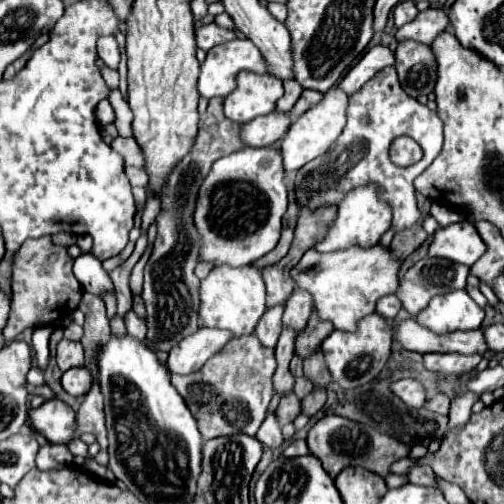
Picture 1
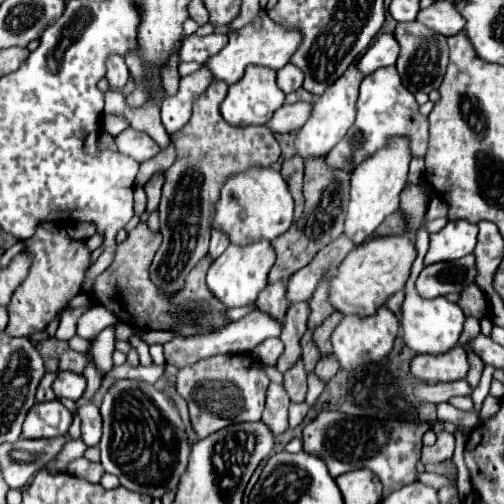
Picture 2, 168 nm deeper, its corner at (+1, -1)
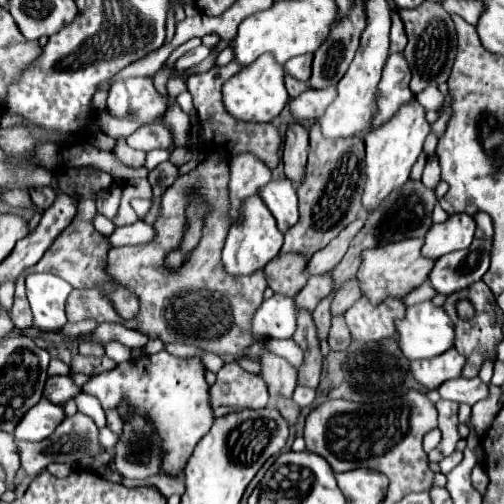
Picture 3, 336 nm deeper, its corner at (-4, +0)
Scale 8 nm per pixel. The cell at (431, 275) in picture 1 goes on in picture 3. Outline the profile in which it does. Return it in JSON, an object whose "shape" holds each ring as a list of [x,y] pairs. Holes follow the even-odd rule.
{"shape":[[[474,239],[470,249],[454,251],[440,257],[430,273],[430,283],[438,293],[450,295],[482,279],[490,265],[492,239]]]}

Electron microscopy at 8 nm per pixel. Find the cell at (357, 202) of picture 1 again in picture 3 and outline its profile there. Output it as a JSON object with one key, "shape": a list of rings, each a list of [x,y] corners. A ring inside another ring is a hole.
{"shape":[[[412,97],[408,103],[404,103],[386,123],[372,129],[364,135],[366,143],[366,189],[364,189],[364,211],[370,211],[380,205],[382,199],[390,195],[390,191],[402,187],[404,181],[410,177],[410,169],[416,163],[422,143],[426,135],[430,133],[430,123],[426,121],[426,109]]]}

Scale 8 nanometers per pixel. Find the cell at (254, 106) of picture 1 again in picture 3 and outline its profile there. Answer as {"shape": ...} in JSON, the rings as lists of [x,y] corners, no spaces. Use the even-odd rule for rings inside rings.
{"shape":[[[262,55],[258,57],[258,61],[254,61],[254,65],[246,65],[240,73],[230,77],[222,87],[222,95],[226,111],[232,117],[250,123],[268,123],[278,117],[288,103],[288,91],[284,87],[284,67],[278,65],[274,57]]]}

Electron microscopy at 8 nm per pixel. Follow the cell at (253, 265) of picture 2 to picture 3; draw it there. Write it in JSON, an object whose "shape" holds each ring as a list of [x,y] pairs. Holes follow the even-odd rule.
{"shape":[[[254,193],[252,197],[246,197],[240,209],[242,209],[240,217],[230,227],[226,245],[222,251],[222,261],[230,275],[246,275],[246,273],[254,273],[260,267],[266,267],[266,263],[270,263],[280,253],[282,243],[284,243],[284,235],[278,231],[270,209],[266,207],[266,203],[262,201],[258,193]]]}

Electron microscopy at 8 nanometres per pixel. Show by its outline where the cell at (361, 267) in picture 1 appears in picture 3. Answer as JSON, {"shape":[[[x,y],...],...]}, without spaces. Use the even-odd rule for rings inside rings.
{"shape":[[[404,239],[398,243],[368,249],[362,255],[362,265],[358,269],[358,279],[362,283],[362,295],[370,297],[374,301],[374,305],[378,305],[386,297],[402,299],[410,291],[414,291],[418,285],[422,285],[428,279],[430,269],[434,267],[432,259],[422,257],[422,253],[420,253],[422,245],[424,245],[424,239]]]}

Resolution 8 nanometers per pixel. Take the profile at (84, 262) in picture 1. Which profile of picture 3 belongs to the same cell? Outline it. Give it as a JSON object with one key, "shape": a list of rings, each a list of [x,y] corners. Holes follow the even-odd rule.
{"shape":[[[136,221],[126,227],[116,227],[116,231],[110,235],[110,245],[140,245],[140,243],[150,243],[154,237],[156,231],[152,225]]]}

